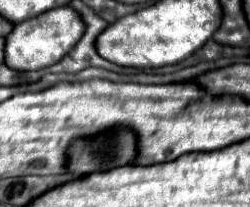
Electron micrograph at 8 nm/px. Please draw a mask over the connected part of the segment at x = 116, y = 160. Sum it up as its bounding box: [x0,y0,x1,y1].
[67,127,139,175]

